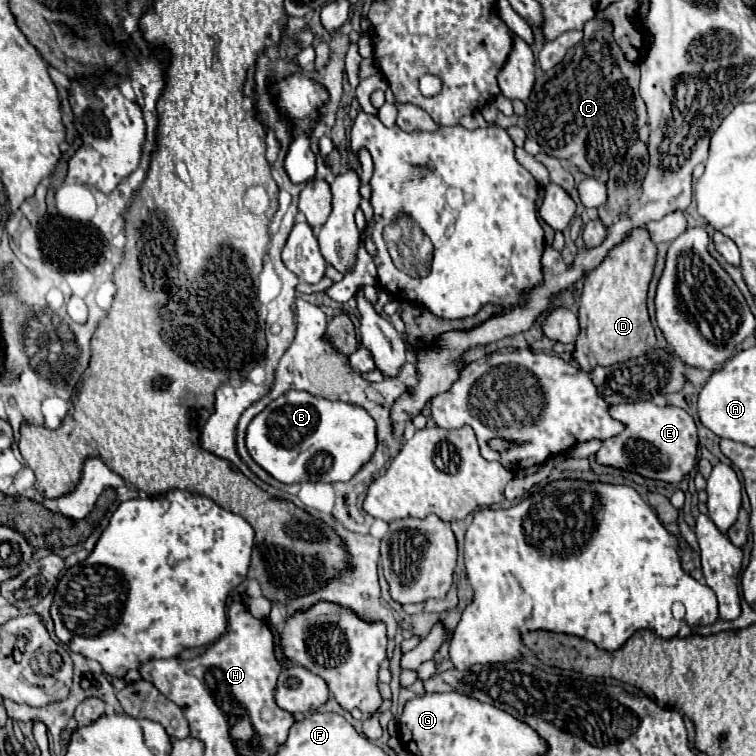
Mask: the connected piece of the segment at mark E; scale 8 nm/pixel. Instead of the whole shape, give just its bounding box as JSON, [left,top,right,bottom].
[596,401,698,483]

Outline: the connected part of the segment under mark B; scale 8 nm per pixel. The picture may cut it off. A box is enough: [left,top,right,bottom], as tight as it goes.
[246,391,376,483]

